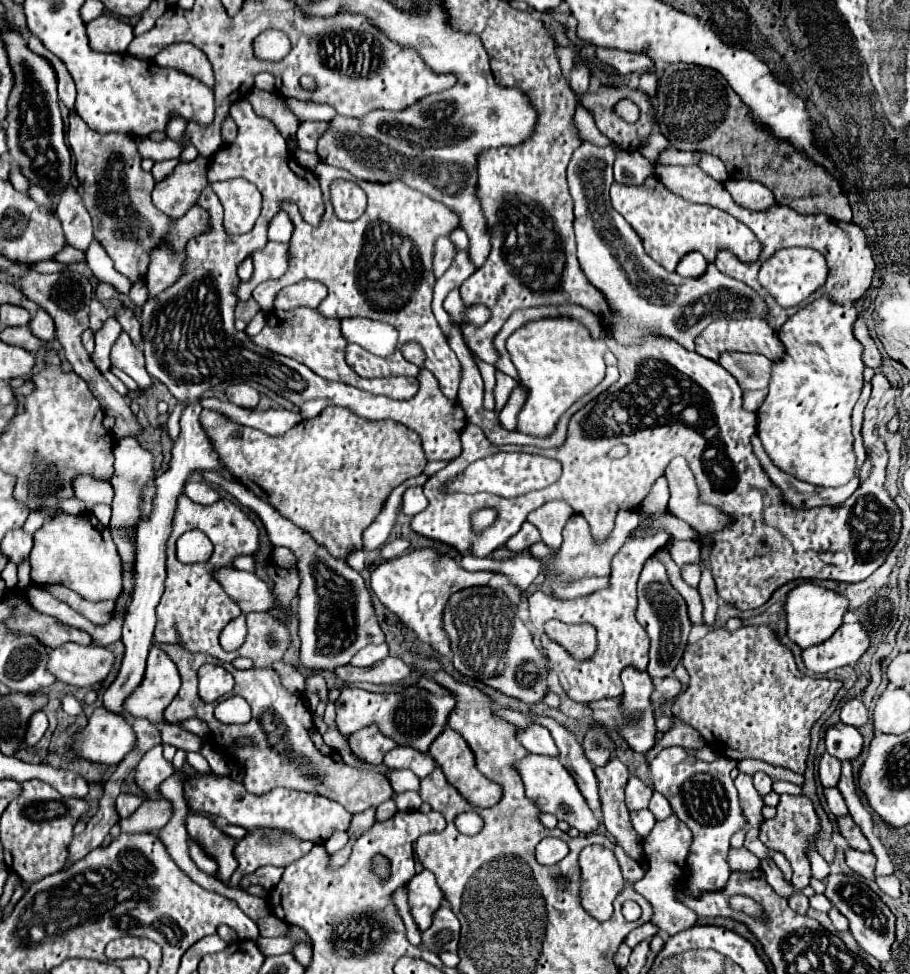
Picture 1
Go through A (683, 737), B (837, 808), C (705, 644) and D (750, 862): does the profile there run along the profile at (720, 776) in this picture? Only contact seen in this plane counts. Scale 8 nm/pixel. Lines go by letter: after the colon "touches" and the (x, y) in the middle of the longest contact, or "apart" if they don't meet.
A: touches (670, 746)
B: apart
C: touches (730, 758)
D: touches (727, 860)

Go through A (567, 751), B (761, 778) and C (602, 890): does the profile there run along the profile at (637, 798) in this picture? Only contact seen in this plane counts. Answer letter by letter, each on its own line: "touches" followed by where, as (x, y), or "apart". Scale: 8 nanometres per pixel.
A: apart
B: apart
C: apart

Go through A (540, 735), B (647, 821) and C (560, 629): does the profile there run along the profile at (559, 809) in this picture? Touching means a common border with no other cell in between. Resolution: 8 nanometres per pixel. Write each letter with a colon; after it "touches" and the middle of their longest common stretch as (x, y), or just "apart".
A: touches (543, 755)
B: apart
C: apart

